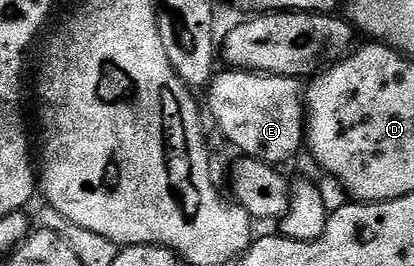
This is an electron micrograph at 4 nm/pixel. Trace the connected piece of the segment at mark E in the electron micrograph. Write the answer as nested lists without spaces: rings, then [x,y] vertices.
[[[233,68],[223,71],[223,74],[222,71],[215,73],[205,91],[210,114],[219,132],[245,157],[281,167],[281,162],[288,161],[304,146],[304,96],[299,79]]]

